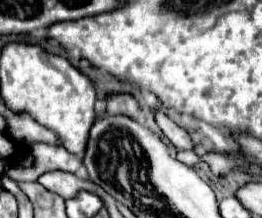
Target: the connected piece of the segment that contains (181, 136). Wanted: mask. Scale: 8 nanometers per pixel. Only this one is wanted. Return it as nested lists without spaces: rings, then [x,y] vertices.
[[[157,113],[155,115],[155,121],[157,121],[157,125],[159,125],[159,129],[165,133],[165,137],[177,147],[177,149],[182,150],[192,150],[194,147],[194,142],[192,141],[189,133],[185,131],[185,129],[181,129],[181,127],[177,127],[167,115],[163,115],[163,113]]]

